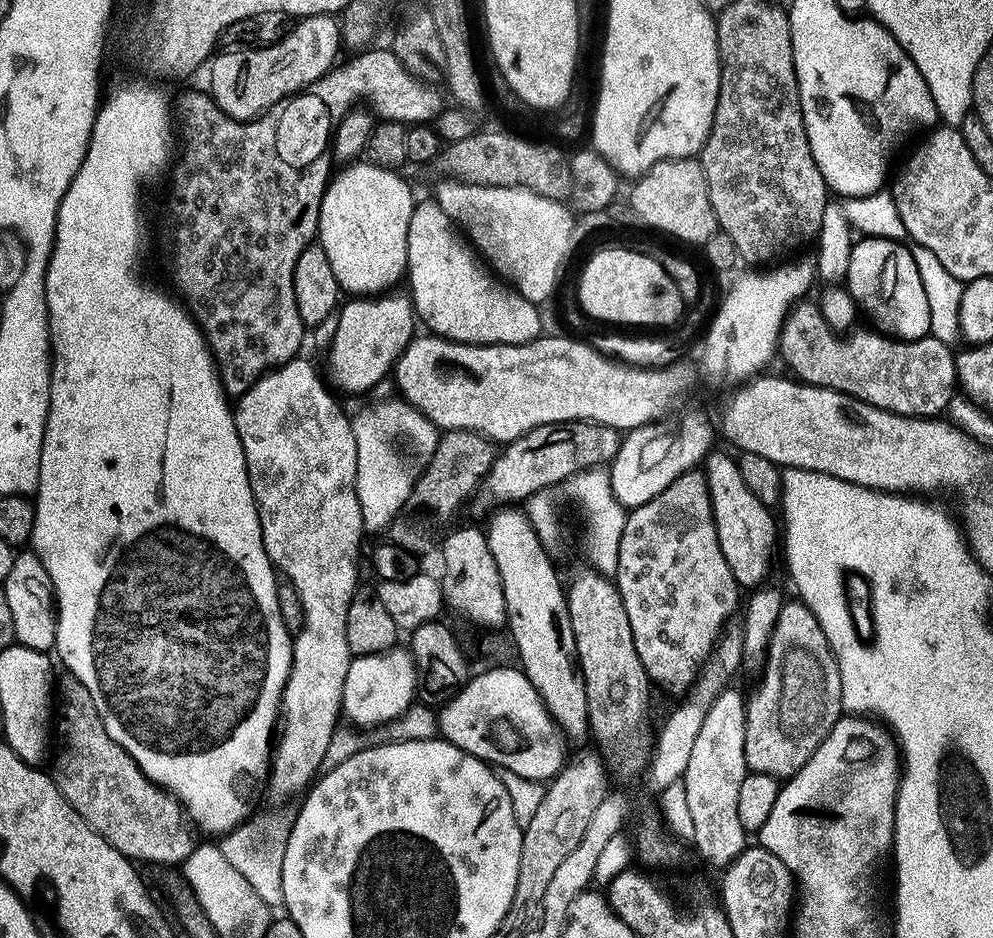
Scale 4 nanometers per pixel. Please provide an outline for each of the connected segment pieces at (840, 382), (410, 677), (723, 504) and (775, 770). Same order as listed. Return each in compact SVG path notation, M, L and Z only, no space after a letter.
M797 303L784 319L784 325L780 331L778 356L779 359L782 358L788 363L787 371L795 379L819 388L833 388L842 394L858 398L870 406L878 406L882 410L890 410L894 414L903 416L936 418L949 411L958 392L956 357L953 349L948 349L935 334L929 334L917 340L901 340L879 330L867 332L860 327L847 334L837 334L824 320L819 303L808 303Z
M397 646L387 652L355 657L346 670L346 686L342 712L356 724L375 729L391 720L399 720L413 707L418 696L418 665L412 660L411 651Z
M712 450L708 453L702 464L702 471L708 489L710 490L710 502L714 514L714 526L718 530L718 546L722 546L722 554L726 558L726 566L730 566L730 574L734 574L736 583L744 590L755 590L769 579L768 571L772 568L772 555L778 552L778 520L771 516L770 508L763 505L750 492L742 478L742 471L735 459L730 458L724 452Z
M788 602L783 605L769 638L758 678L760 681L757 682L756 689L752 696L750 692L746 700L746 762L753 772L787 778L802 770L806 762L810 762L810 754L814 754L814 750L822 746L822 738L826 738L826 734L834 730L844 712L838 662L830 650L830 642L826 642L826 634L822 634L822 626L818 626L818 618L814 618L814 614L804 604Z

